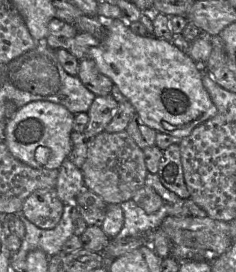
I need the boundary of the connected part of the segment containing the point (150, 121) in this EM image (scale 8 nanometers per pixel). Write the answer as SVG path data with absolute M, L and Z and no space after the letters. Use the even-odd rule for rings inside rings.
M100 18L105 21L107 35L98 46L89 51L89 58L95 62L97 69L111 79L113 84L135 108L136 118L144 125L157 132L177 138L188 136L192 130L217 114L207 89L203 84L203 72L200 64L171 41L154 36L135 34L122 19Z

